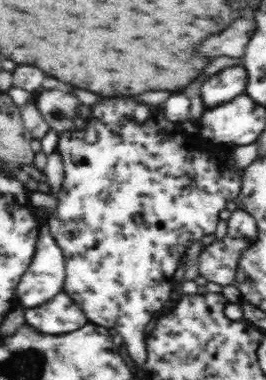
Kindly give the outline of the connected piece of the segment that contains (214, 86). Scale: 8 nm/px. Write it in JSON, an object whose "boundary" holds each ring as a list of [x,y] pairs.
{"boundary":[[[243,67],[225,69],[217,75],[213,75],[209,81],[201,85],[201,99],[205,109],[213,109],[217,105],[223,105],[238,95],[246,93],[248,75]]]}

